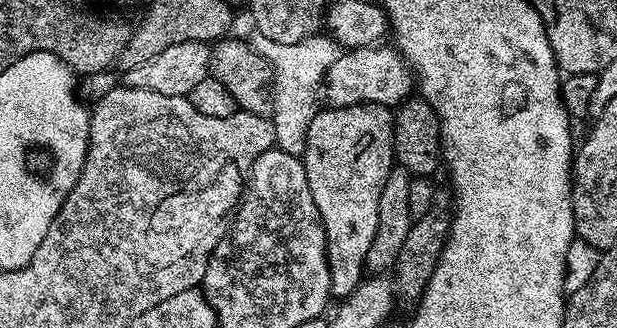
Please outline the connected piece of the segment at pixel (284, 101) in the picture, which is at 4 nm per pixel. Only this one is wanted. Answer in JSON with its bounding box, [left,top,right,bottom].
[248,32,340,157]

